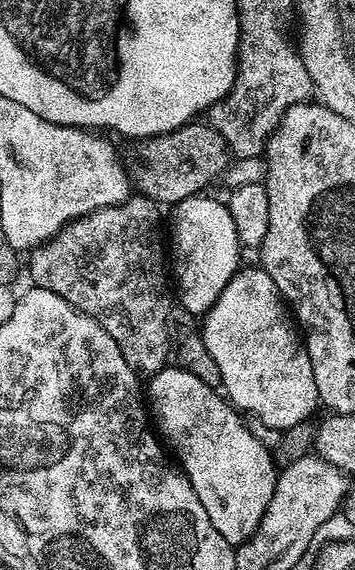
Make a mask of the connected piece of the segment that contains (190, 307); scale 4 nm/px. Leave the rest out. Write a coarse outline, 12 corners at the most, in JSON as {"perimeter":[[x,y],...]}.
{"perimeter":[[224,201],[176,203],[175,298],[204,316],[242,265]]}

